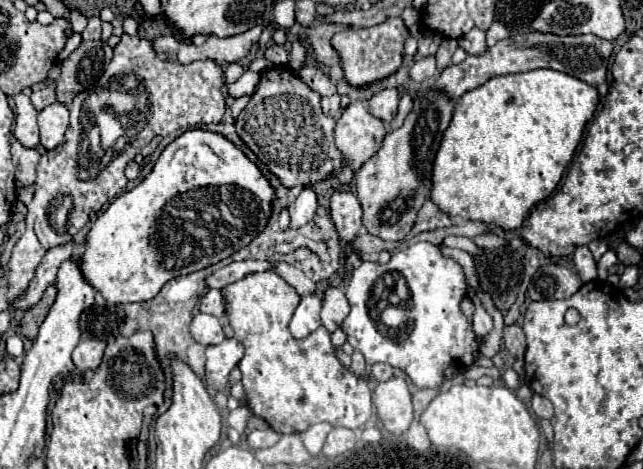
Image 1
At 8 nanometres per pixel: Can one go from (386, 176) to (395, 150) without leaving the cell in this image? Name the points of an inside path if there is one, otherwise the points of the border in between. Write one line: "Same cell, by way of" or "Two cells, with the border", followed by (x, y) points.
Same cell, by way of (386, 163)

